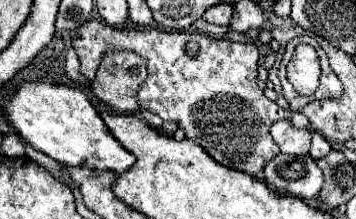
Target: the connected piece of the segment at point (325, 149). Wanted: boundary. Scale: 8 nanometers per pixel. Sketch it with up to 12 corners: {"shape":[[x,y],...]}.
{"shape":[[312,132],[310,156],[324,158],[332,150],[320,132]]}

